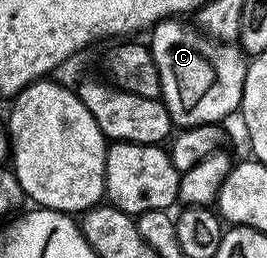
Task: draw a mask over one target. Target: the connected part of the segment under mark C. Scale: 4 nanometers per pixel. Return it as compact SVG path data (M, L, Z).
M177 17L161 20L152 28L153 40L148 40L147 46L153 52L155 69L159 69L160 100L169 110L178 128L198 127L208 123L220 124L229 114L236 112L241 105L243 85L245 84L246 56L240 46L232 43L219 43L207 35L201 34L196 27L188 22L180 23Z

